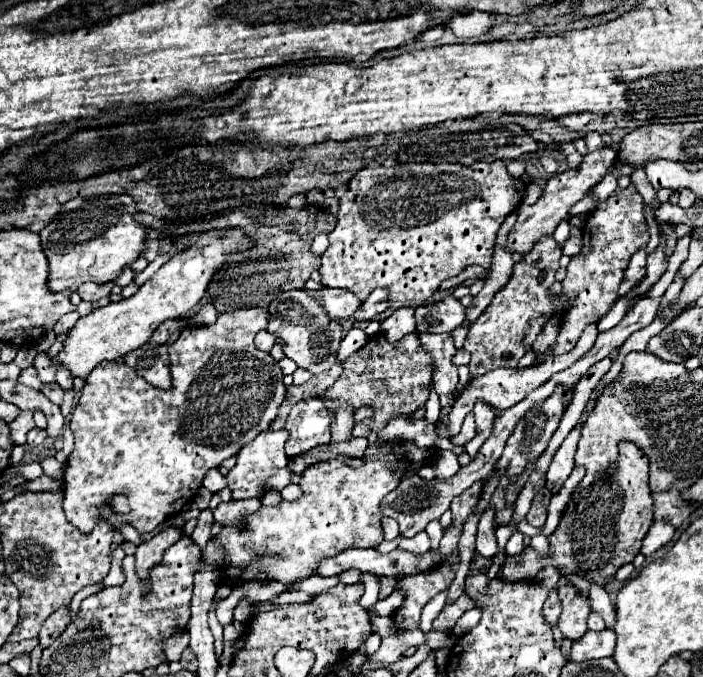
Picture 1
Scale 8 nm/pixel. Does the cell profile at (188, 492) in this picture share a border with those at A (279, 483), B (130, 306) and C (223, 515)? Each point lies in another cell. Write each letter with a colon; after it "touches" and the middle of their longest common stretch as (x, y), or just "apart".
A: apart
B: touches (102, 362)
C: apart

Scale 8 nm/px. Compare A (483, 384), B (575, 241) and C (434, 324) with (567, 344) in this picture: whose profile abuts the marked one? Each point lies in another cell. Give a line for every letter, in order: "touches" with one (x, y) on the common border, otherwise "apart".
A: touches (576, 344)
B: touches (582, 244)
C: apart

